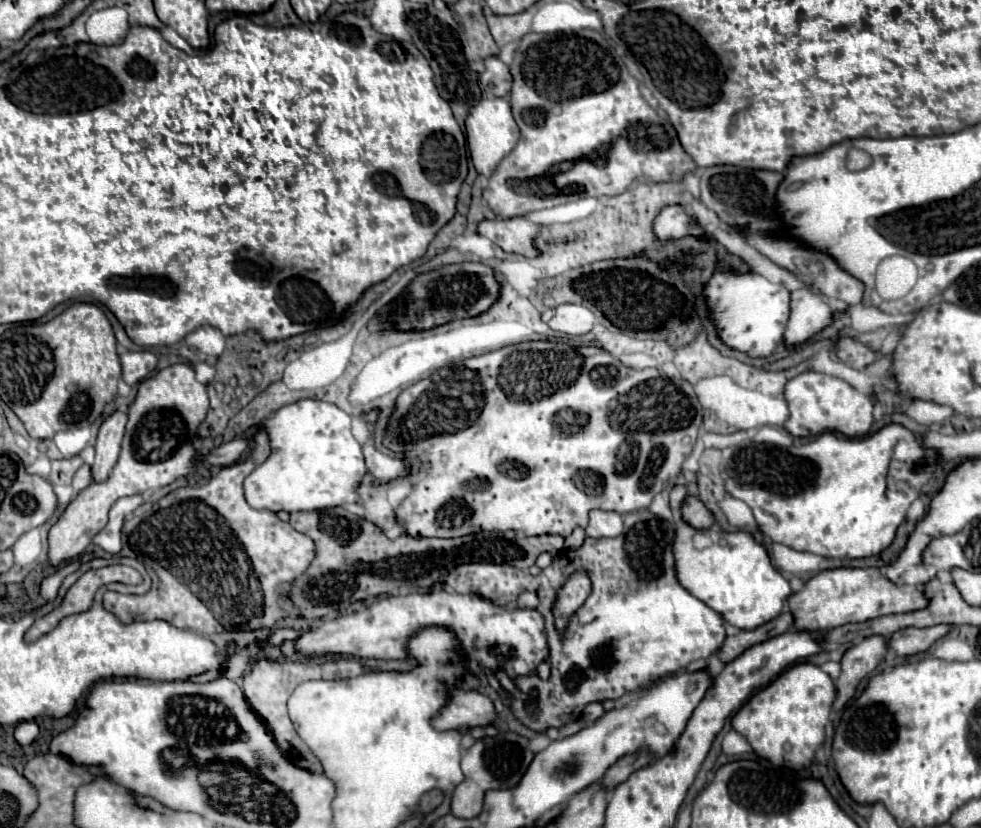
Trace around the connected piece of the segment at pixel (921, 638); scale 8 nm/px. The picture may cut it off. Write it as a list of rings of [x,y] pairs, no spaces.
[[[939,624],[939,626],[931,626],[931,628],[903,628],[897,630],[889,636],[887,644],[891,650],[897,652],[897,656],[913,656],[919,652],[925,652],[937,638],[943,638],[947,632],[951,630],[951,626],[947,624]]]

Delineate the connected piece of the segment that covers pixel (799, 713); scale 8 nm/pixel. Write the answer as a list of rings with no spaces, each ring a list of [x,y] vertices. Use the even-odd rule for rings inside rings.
[[[801,662],[787,668],[769,686],[751,696],[751,700],[747,700],[731,718],[731,726],[749,740],[761,758],[767,758],[777,766],[799,770],[811,764],[815,750],[825,740],[825,726],[835,696],[837,692],[831,676],[811,662]]]

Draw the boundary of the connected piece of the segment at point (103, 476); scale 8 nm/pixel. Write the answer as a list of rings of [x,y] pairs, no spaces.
[[[115,410],[99,426],[97,444],[95,444],[97,452],[95,452],[95,464],[93,464],[93,478],[95,480],[107,480],[109,472],[113,470],[113,466],[121,454],[125,424],[127,424],[127,414],[121,410]]]

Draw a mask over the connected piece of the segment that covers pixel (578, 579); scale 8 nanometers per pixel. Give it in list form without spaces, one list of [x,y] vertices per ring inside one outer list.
[[[575,572],[567,584],[559,590],[557,594],[557,600],[555,600],[555,624],[559,630],[565,628],[569,616],[585,602],[585,598],[589,596],[591,592],[591,582],[589,578],[585,576],[585,572]]]

